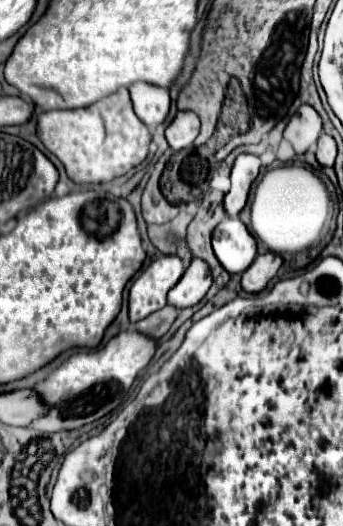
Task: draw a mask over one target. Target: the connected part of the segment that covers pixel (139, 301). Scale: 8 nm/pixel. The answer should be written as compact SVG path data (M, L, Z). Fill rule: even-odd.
M162 255L154 259L132 283L128 309L130 323L148 317L150 313L166 305L168 291L184 275L184 263L174 255Z

